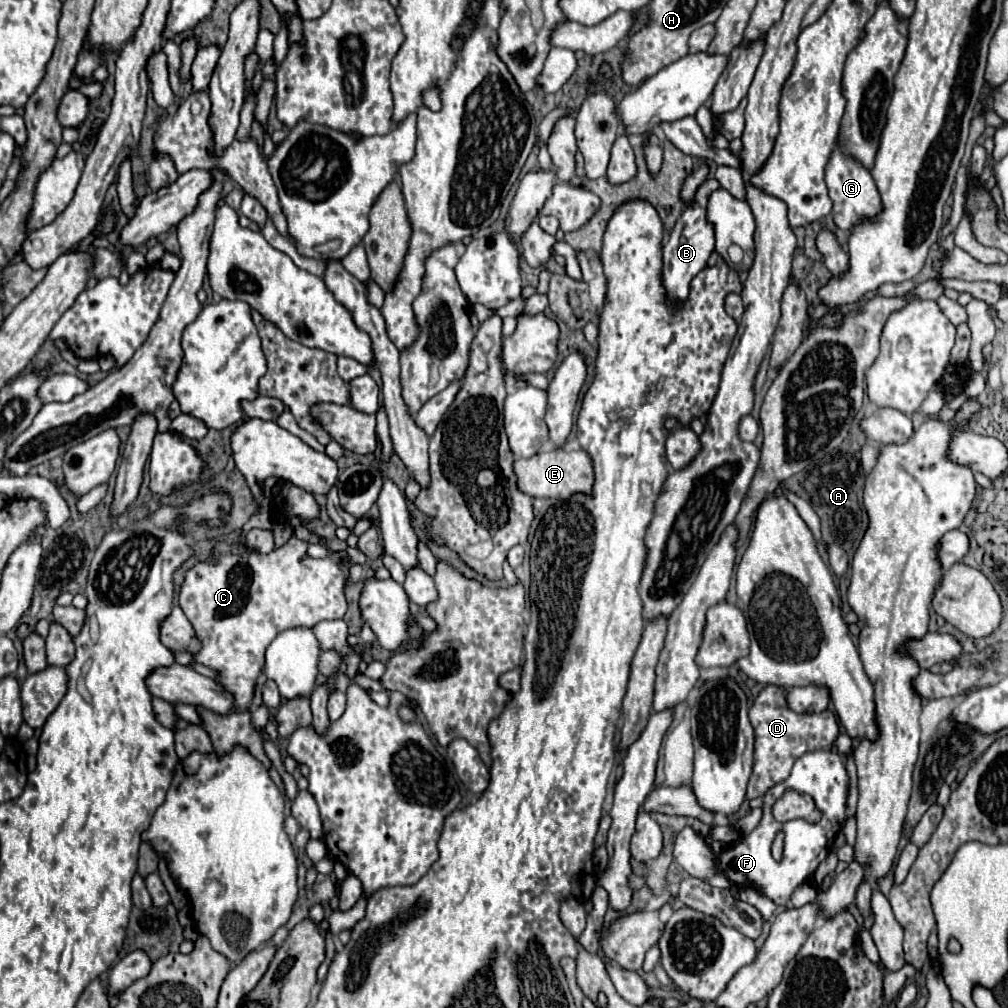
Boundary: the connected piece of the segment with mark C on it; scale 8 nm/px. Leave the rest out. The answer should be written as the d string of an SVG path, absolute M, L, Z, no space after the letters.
M291 537L281 549L275 549L269 555L259 555L257 551L251 551L245 545L233 547L233 545L221 543L215 549L215 563L197 563L193 569L187 571L185 583L179 593L179 605L183 613L187 615L187 619L193 623L197 637L201 639L201 651L195 655L195 661L221 673L215 681L235 695L235 705L237 705L237 713L225 715L225 717L197 707L203 721L203 729L211 737L217 757L231 753L233 747L243 747L265 767L271 767L271 761L263 753L263 739L251 727L249 723L251 713L247 711L253 699L257 675L265 663L265 649L285 629L313 627L315 623L325 619L341 619L347 611L343 587L345 587L345 575L339 563L335 559L307 557L307 543L299 541L297 537Z

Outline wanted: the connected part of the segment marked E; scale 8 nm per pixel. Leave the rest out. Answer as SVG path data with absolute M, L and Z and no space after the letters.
M563 447L551 449L551 451L541 451L529 459L517 459L513 463L515 475L519 489L531 497L553 497L559 501L567 501L575 493L591 495L593 489L593 463L587 451L577 449L577 451L567 451Z

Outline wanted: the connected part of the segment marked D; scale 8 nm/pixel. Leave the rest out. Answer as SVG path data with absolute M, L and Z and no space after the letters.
M773 685L765 687L759 693L753 707L749 709L749 719L755 729L755 765L747 787L747 799L761 797L775 783L785 781L791 773L795 759L801 757L803 753L817 749L831 749L839 733L837 719L831 711L823 711L815 715L793 713L785 701L785 689Z

